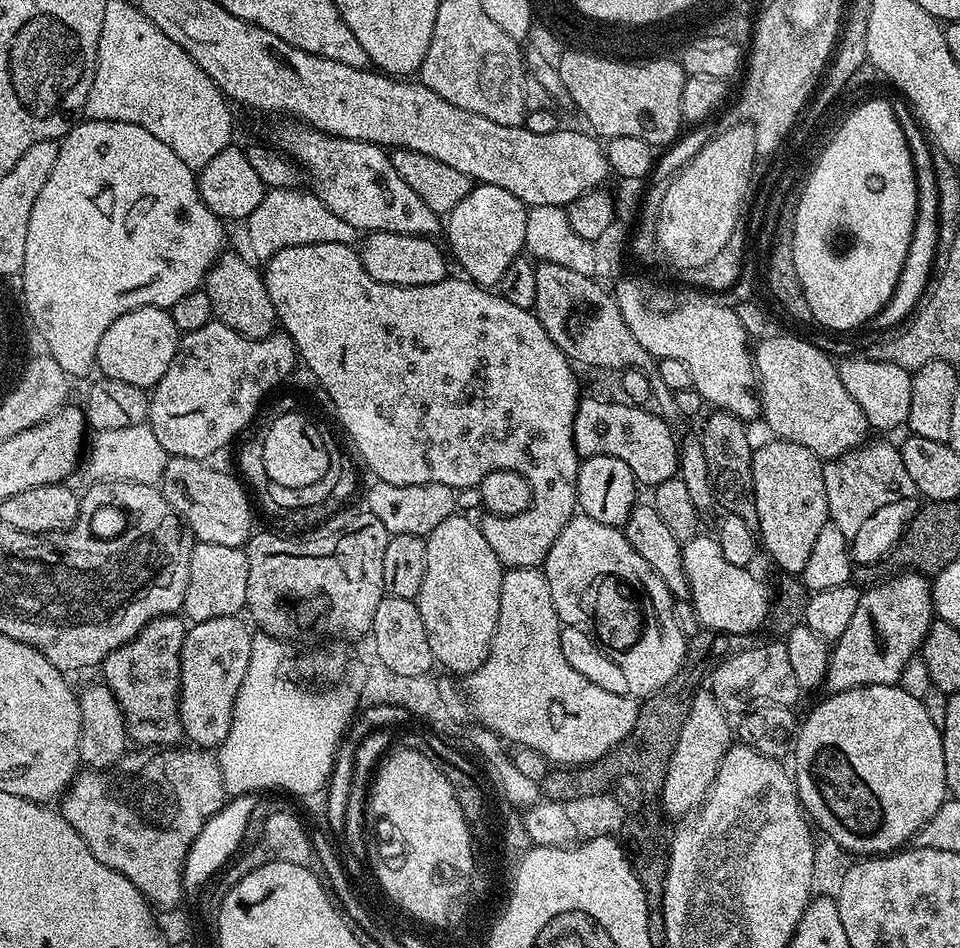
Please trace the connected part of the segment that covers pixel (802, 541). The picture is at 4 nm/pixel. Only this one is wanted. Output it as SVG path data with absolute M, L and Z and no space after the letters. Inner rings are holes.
M772 438L769 441L769 444L757 447L752 454L754 498L757 504L754 524L758 529L758 540L763 551L764 548L768 551L769 558L781 568L781 573L800 574L806 566L806 558L810 558L814 538L818 538L822 526L830 522L824 470L821 461L813 452L806 450L806 446L798 446L798 442L779 438Z

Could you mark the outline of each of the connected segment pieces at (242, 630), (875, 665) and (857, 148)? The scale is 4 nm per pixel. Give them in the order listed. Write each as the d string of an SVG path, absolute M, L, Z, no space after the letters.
M240 616L210 618L206 622L193 623L185 631L180 655L180 721L185 737L197 748L219 749L226 742L226 734L230 734L234 702L238 698L242 678L246 678L246 666L250 666L250 646L254 635L253 629L242 621Z
M904 570L873 588L864 588L846 634L835 641L828 658L829 693L863 688L865 684L896 684L902 670L923 649L934 619L932 586L927 575Z
M887 99L885 101L868 100L865 104L858 105L835 129L827 156L824 156L820 166L816 169L816 174L812 177L808 191L804 194L804 201L800 205L796 237L796 262L799 264L800 280L802 282L802 290L806 294L806 302L810 302L812 320L821 329L851 333L853 331L852 328L858 327L859 324L867 325L873 318L881 315L889 307L890 301L897 295L896 283L898 282L898 274L902 274L902 262L906 262L906 250L910 246L910 238L912 237L915 221L916 183L914 182L914 166L910 158L906 134L902 134L902 126L898 126L898 118L894 118L894 110Z

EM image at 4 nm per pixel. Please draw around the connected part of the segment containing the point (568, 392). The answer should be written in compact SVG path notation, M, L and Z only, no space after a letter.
M338 242L292 246L290 249L280 250L266 261L266 267L262 272L264 285L270 294L270 302L274 302L276 307L279 327L296 343L303 367L317 375L323 394L328 395L329 402L336 407L335 419L339 427L347 432L351 447L353 444L360 451L360 456L368 463L373 477L390 482L391 485L442 484L463 490L470 486L477 487L482 478L494 470L506 469L522 474L522 478L526 478L526 482L530 482L532 487L531 506L517 516L485 515L485 520L481 519L479 525L482 534L486 534L486 542L490 542L490 550L498 554L505 569L543 565L546 554L550 554L550 546L554 546L554 538L562 534L562 526L570 522L578 508L576 479L581 457L576 455L572 427L576 407L582 399L582 391L580 392L580 384L576 381L576 368L572 360L551 340L533 309L514 306L514 302L506 302L506 298L499 291L481 288L467 278L445 278L441 284L409 288L404 288L401 284L383 284L366 274L366 266L362 266L360 253L353 245L342 245Z

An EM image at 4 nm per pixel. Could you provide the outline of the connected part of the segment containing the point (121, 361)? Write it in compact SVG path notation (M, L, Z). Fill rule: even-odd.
M139 308L122 314L112 323L102 342L98 342L96 368L107 379L118 382L130 382L130 386L151 389L166 374L170 362L180 347L181 333L174 326L171 311L162 308Z

